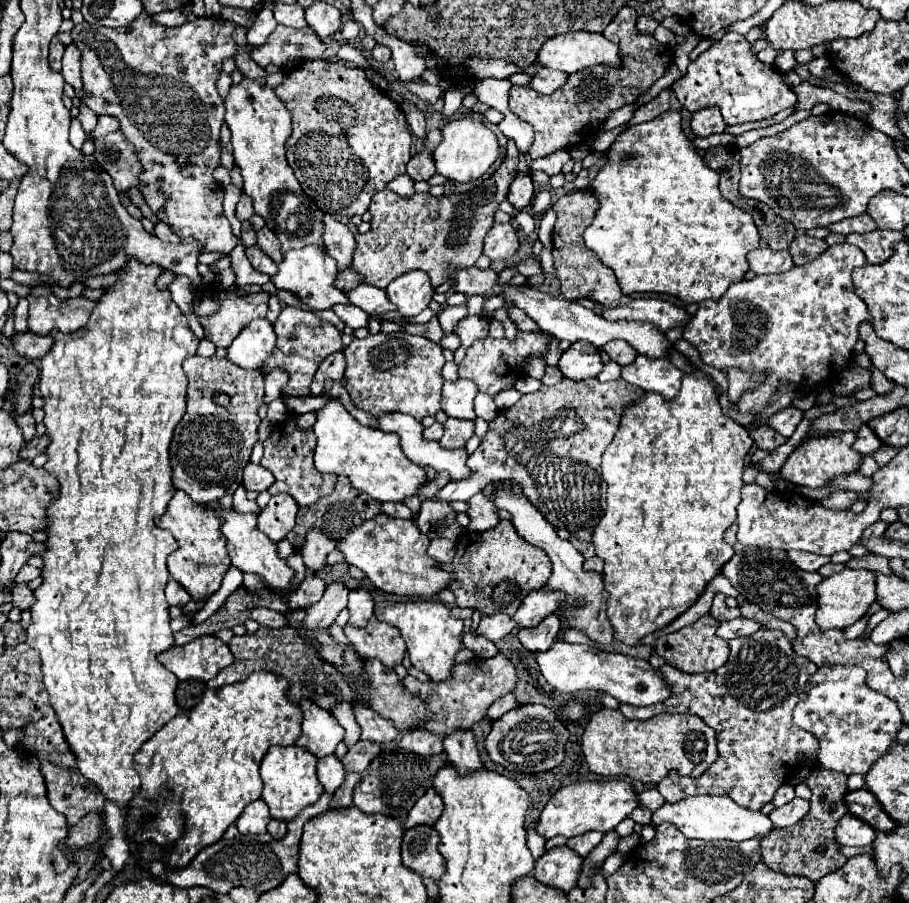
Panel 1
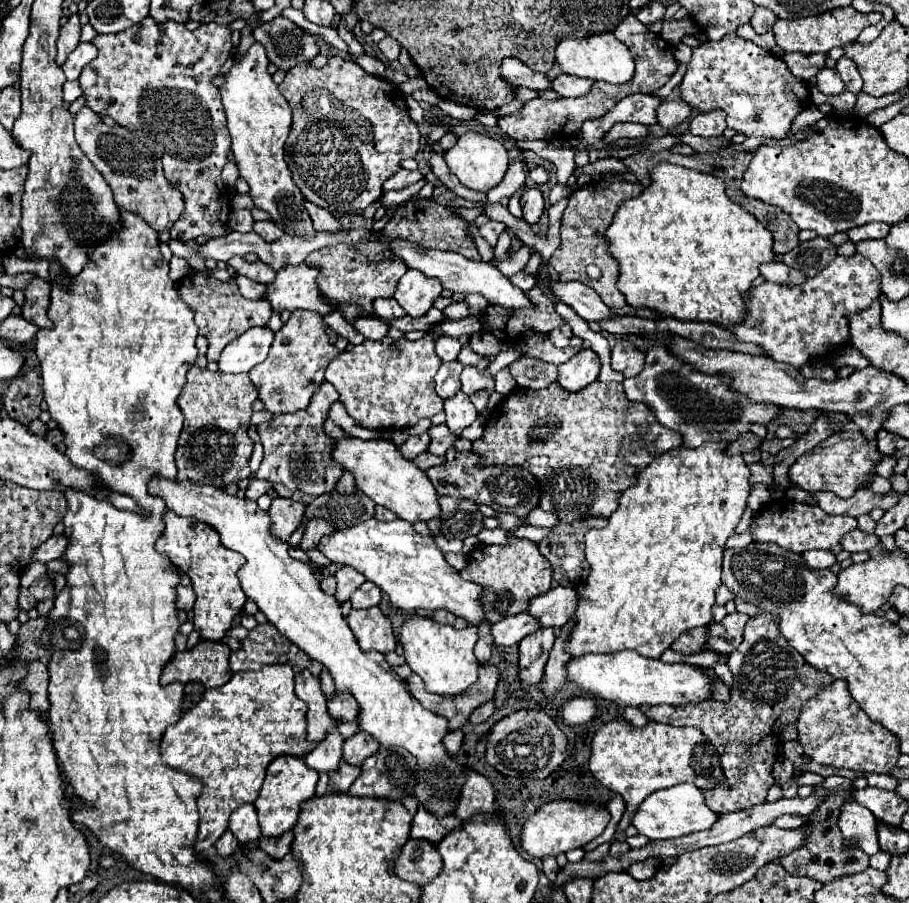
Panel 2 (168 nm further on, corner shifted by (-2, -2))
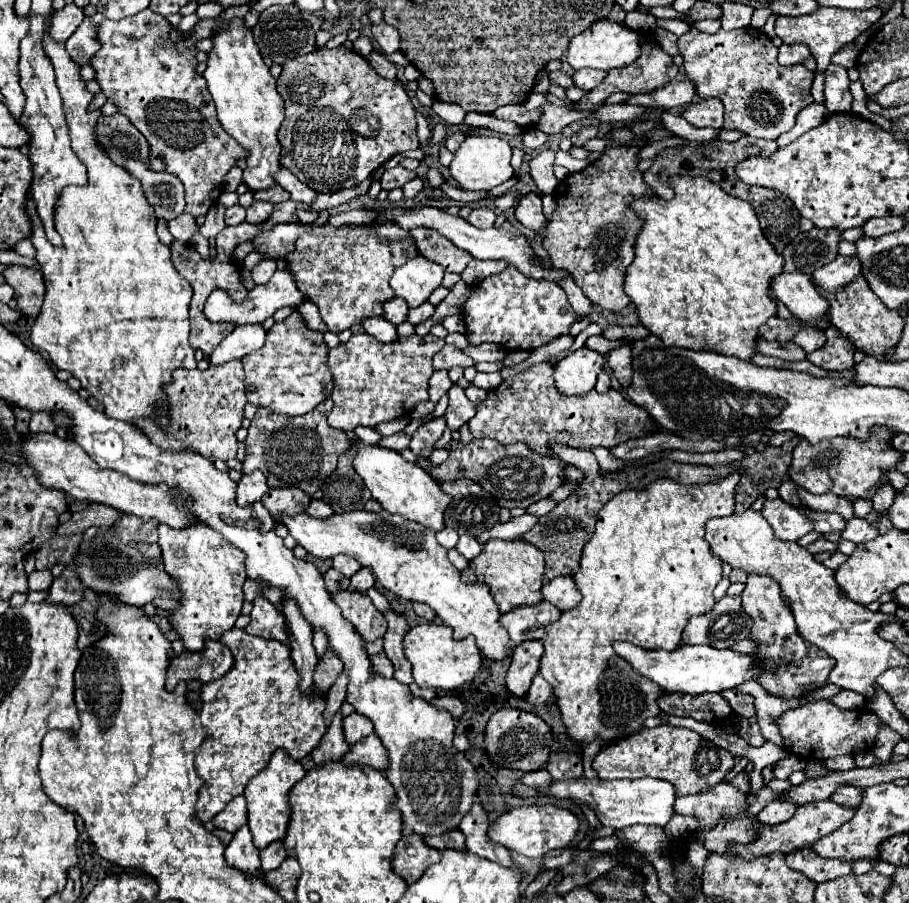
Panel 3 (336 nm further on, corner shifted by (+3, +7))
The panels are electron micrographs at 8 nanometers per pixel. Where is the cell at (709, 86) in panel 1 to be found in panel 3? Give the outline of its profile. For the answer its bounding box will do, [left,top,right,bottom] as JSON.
[678,28,814,140]

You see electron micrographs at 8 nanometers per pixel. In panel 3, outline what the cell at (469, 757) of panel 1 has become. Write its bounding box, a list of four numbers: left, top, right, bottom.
[460,802,514,868]

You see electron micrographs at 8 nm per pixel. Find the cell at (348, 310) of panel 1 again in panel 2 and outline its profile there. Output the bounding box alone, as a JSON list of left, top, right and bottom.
[353,317,389,339]

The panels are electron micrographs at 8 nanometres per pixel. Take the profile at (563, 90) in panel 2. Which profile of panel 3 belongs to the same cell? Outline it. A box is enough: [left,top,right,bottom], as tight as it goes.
[574,68,608,90]

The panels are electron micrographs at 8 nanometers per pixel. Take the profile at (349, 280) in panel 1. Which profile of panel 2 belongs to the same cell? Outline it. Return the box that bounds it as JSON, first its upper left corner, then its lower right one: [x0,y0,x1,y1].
[305,245,407,323]

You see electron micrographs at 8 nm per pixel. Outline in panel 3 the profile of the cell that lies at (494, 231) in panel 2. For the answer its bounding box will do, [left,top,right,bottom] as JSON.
[466,208,496,228]

